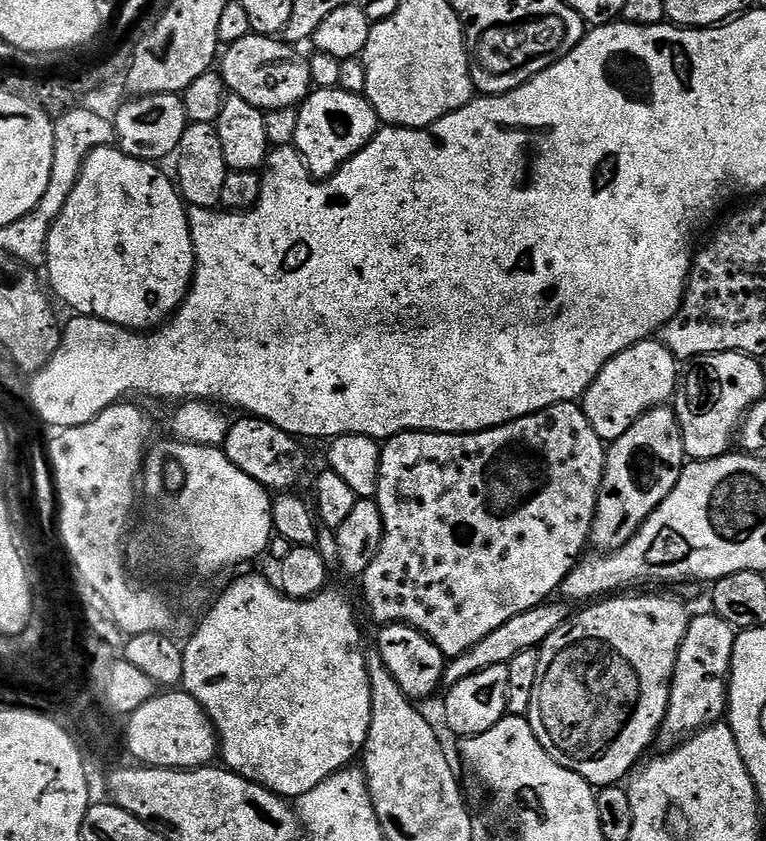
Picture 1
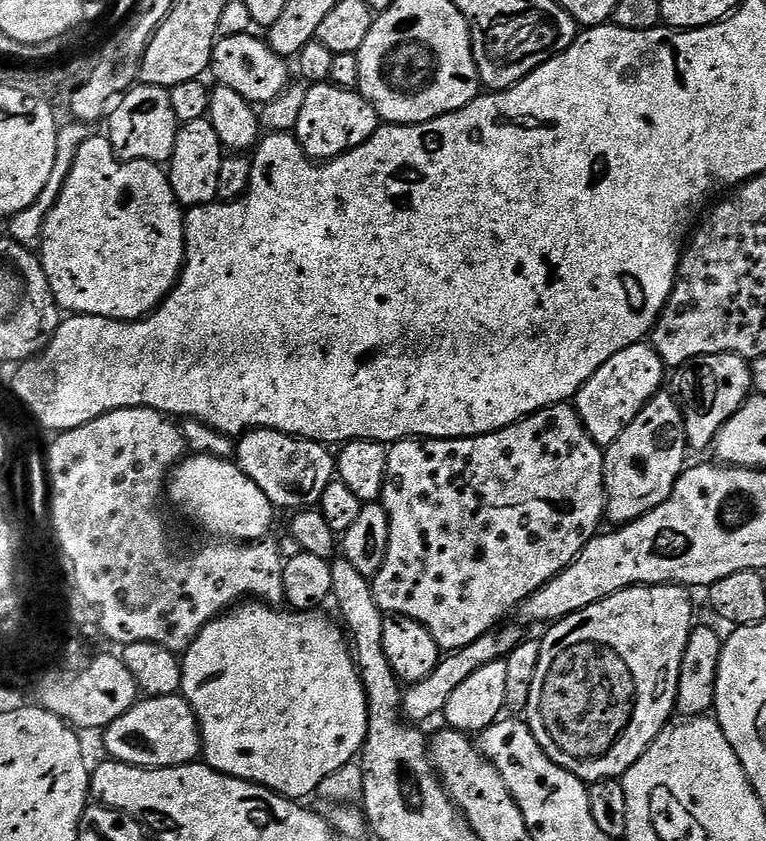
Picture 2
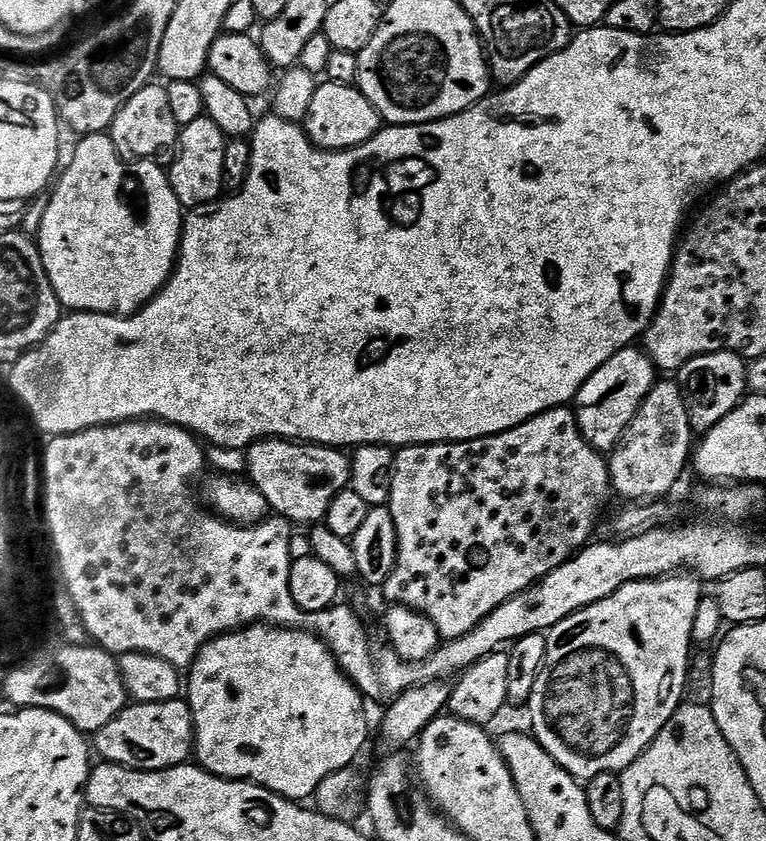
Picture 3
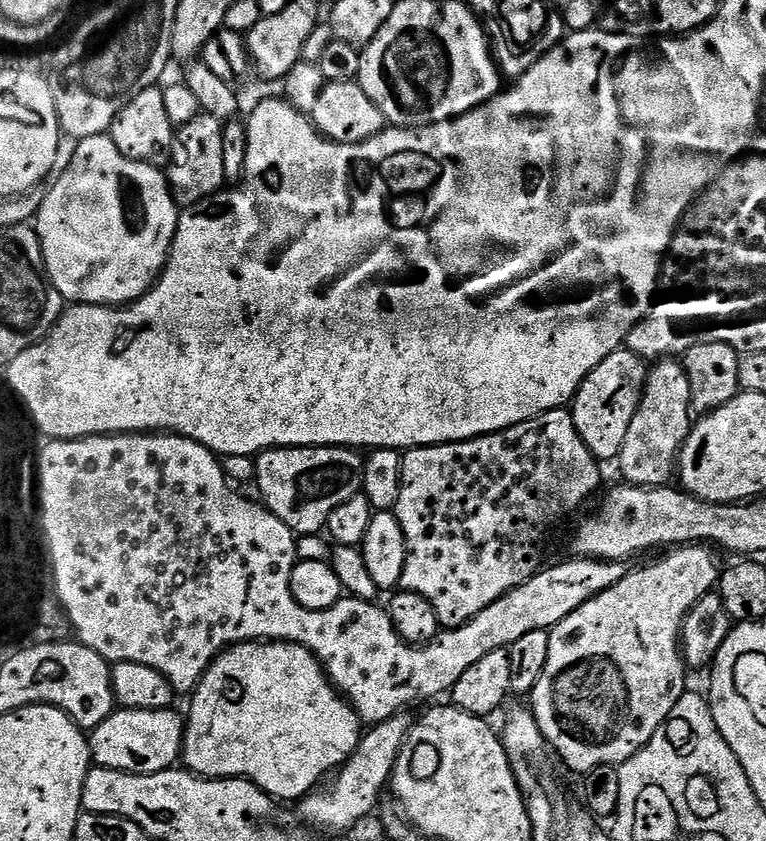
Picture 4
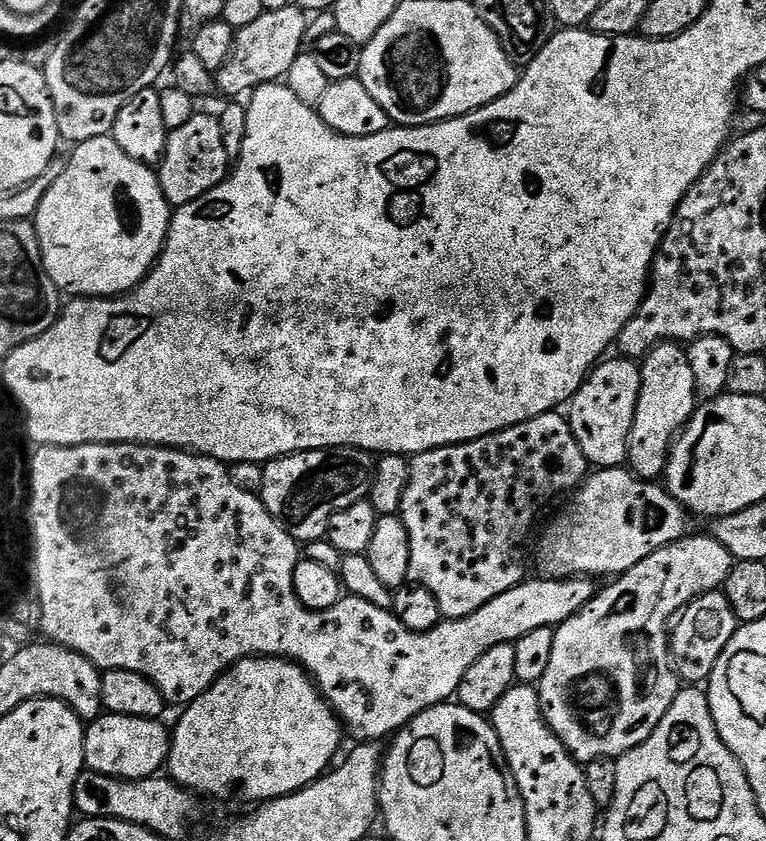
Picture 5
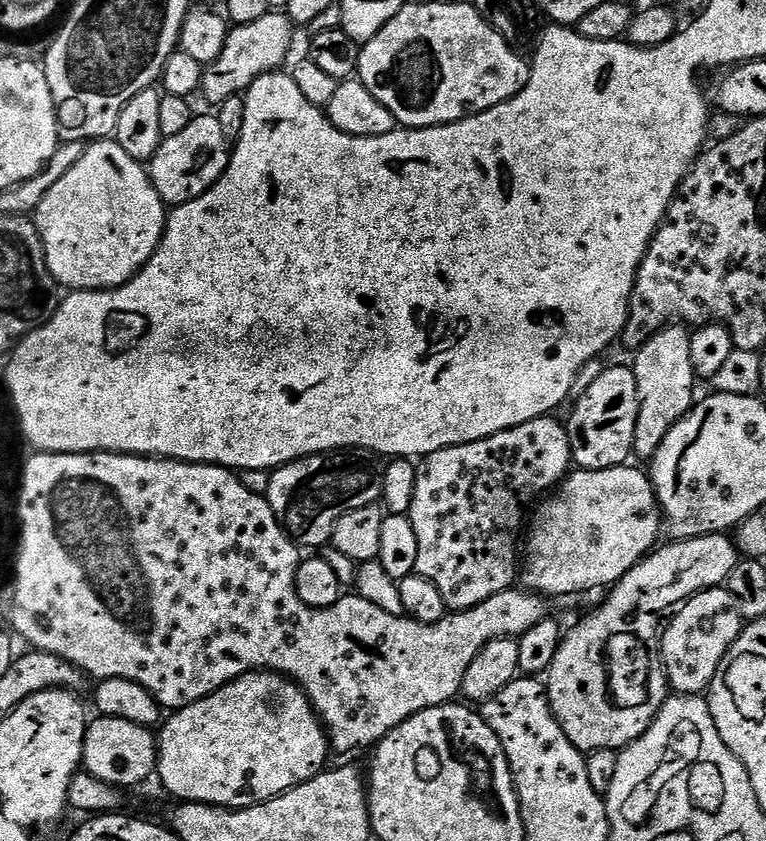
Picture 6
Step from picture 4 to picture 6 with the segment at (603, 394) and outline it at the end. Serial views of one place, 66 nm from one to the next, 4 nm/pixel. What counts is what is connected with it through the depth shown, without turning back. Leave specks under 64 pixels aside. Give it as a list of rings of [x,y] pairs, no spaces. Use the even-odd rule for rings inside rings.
[[[605,367],[604,373],[580,396],[575,397],[572,417],[566,420],[572,443],[572,458],[577,469],[585,472],[619,468],[633,455],[634,428],[638,426],[638,382],[631,367]]]

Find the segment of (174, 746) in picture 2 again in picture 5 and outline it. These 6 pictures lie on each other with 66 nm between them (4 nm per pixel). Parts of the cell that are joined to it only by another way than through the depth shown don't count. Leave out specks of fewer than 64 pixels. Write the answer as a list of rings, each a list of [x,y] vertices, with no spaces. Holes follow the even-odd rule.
[[[102,714],[97,720],[91,721],[84,730],[84,766],[89,772],[116,776],[119,780],[147,780],[155,777],[156,772],[168,763],[168,752],[172,748],[172,738],[169,725],[160,720],[146,718],[130,718],[129,716],[114,716]]]

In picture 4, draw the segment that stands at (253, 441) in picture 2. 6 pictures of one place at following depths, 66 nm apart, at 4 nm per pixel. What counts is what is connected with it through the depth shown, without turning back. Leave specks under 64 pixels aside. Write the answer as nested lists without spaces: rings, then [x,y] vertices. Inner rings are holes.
[[[343,446],[330,448],[271,448],[255,457],[255,487],[260,487],[259,499],[278,519],[297,536],[314,536],[323,533],[328,527],[330,510],[350,502],[350,498],[361,495],[364,487],[365,457],[359,451]]]

